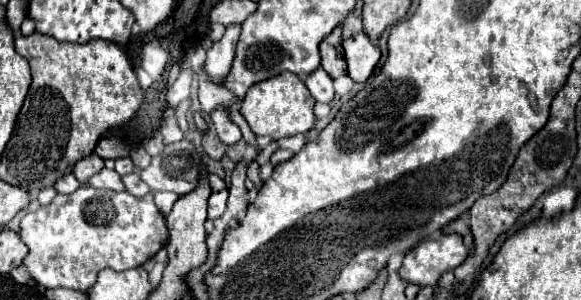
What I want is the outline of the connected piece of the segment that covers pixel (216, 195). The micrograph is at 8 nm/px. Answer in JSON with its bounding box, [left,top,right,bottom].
[208,190,228,220]

